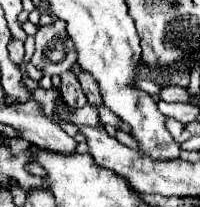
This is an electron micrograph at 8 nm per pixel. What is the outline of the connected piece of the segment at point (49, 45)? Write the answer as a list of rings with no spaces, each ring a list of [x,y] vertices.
[[[54,20],[52,24],[38,28],[36,50],[30,64],[48,76],[60,76],[72,70],[76,64],[76,52],[72,50],[72,40],[62,20]]]

